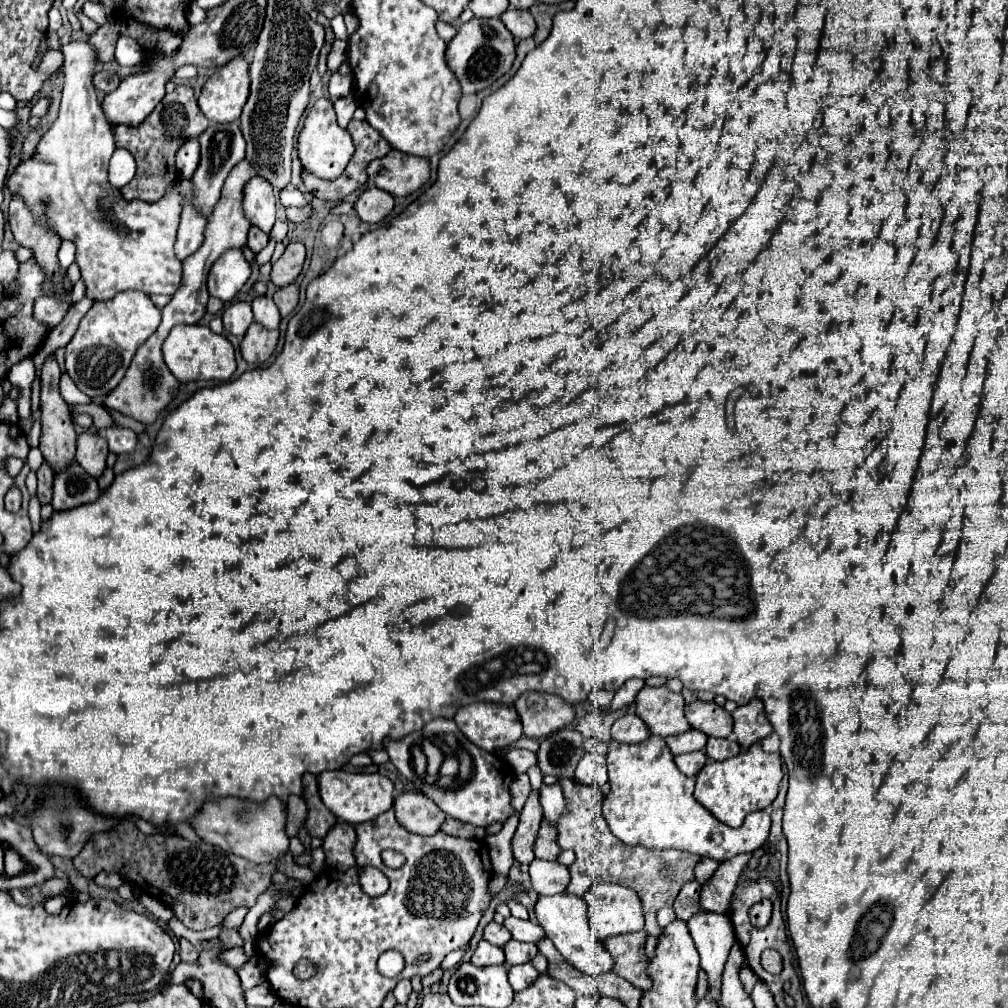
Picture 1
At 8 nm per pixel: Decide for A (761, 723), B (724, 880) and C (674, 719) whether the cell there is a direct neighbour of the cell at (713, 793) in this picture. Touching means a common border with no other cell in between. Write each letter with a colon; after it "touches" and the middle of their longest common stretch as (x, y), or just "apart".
A: touches (750, 745)
B: apart
C: apart

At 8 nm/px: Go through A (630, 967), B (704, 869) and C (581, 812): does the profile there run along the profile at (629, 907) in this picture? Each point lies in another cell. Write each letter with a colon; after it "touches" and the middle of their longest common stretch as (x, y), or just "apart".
A: touches (622, 934)
B: apart
C: touches (640, 902)

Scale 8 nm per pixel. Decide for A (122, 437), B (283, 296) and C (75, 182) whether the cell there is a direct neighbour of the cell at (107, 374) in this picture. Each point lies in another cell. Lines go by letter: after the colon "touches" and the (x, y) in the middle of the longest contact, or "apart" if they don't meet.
A: apart
B: apart
C: touches (124, 291)

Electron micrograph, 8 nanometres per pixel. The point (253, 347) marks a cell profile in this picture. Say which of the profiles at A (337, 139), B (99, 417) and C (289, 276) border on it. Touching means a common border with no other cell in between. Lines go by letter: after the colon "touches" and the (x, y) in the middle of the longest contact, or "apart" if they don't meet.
A: apart
B: apart
C: apart

